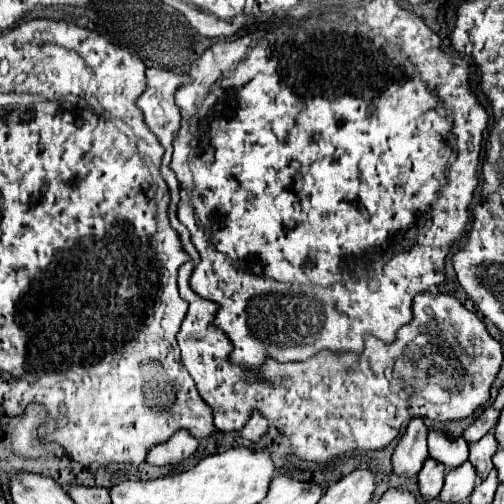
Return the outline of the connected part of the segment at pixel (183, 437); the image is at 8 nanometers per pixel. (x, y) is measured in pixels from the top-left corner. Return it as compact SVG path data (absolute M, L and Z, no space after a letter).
M180 431L180 433L174 433L166 443L152 447L146 461L156 467L178 465L188 457L192 457L196 449L198 449L198 441L194 437L188 437L188 433Z

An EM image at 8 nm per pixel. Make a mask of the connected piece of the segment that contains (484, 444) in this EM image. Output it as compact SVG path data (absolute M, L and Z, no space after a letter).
M492 433L484 435L476 445L470 445L468 461L472 463L472 467L476 469L476 475L480 479L486 479L488 473L494 469L492 455L496 453L496 449L498 449L498 445L496 445L496 439Z

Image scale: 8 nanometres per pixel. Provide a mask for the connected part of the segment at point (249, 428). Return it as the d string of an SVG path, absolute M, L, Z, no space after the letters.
M252 413L250 421L244 425L240 435L252 443L258 443L266 431L268 431L268 421L264 417L260 417L260 413Z

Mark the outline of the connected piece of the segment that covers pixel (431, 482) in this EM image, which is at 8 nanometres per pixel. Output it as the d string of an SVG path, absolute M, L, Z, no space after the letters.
M426 459L420 475L418 475L418 489L424 501L432 501L440 495L444 485L444 467L438 461Z

